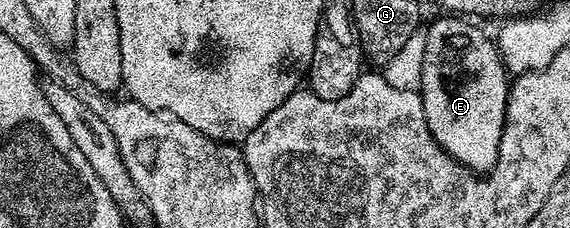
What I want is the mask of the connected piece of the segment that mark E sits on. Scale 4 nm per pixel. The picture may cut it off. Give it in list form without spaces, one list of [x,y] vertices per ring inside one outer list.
[[[439,16],[425,30],[425,60],[421,64],[421,84],[425,120],[433,140],[466,170],[483,176],[494,166],[499,155],[500,134],[507,115],[509,73],[499,58],[496,43],[474,21],[463,16]]]

